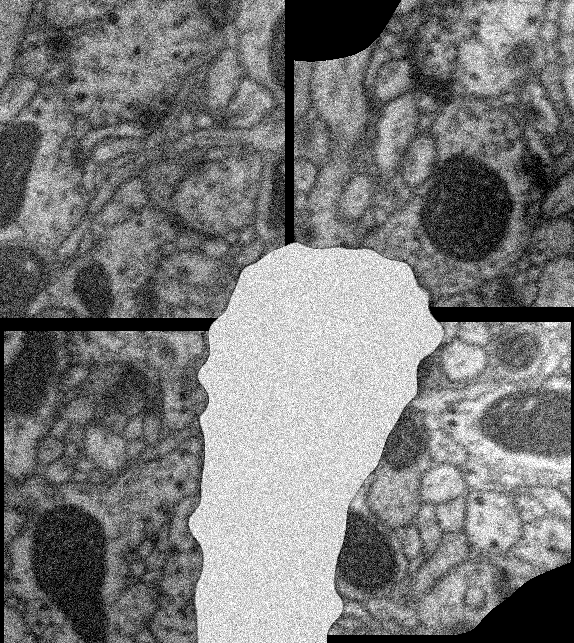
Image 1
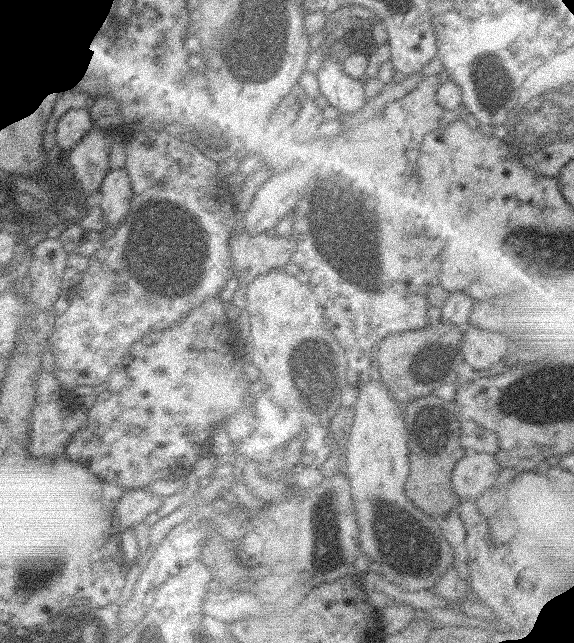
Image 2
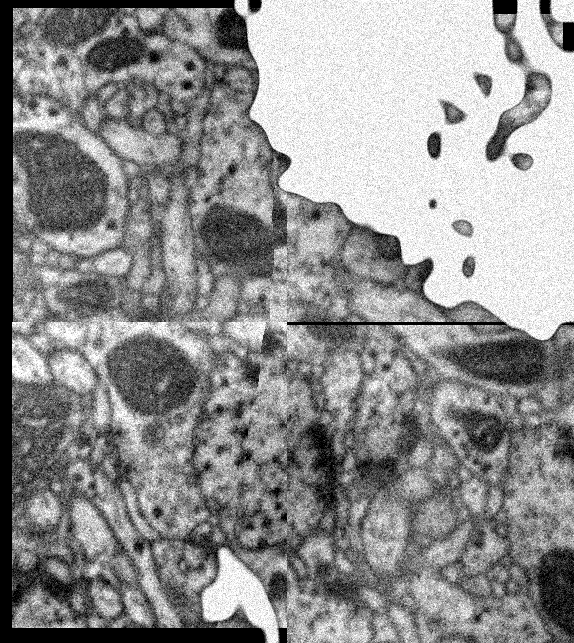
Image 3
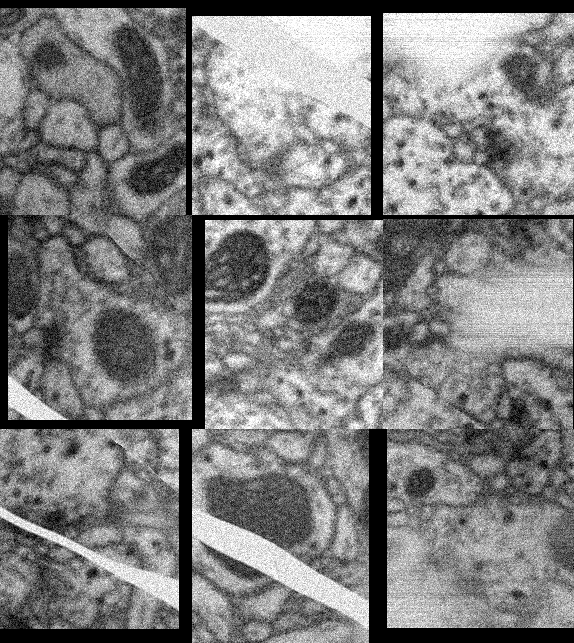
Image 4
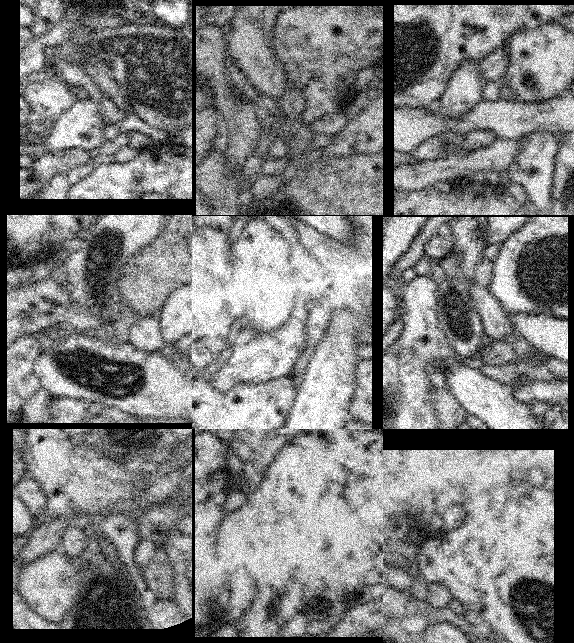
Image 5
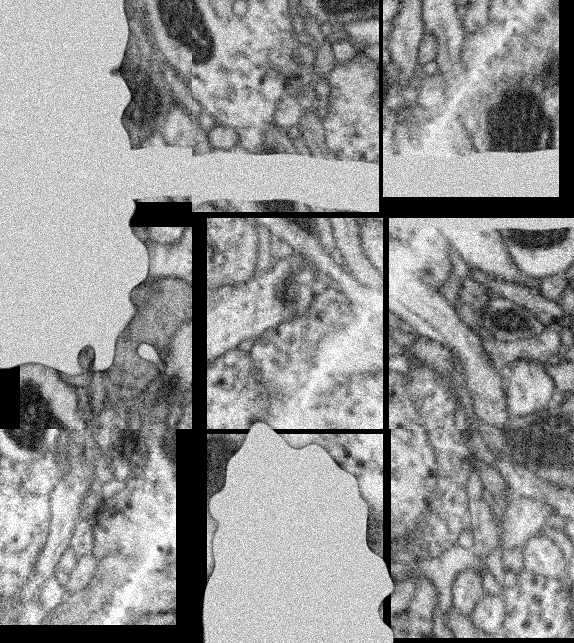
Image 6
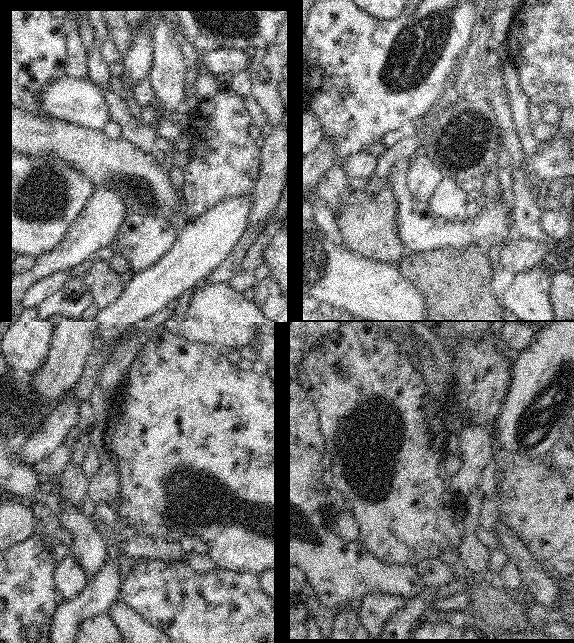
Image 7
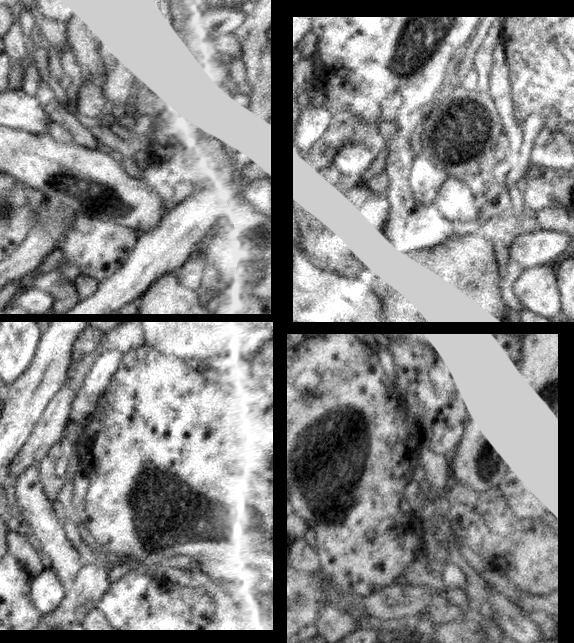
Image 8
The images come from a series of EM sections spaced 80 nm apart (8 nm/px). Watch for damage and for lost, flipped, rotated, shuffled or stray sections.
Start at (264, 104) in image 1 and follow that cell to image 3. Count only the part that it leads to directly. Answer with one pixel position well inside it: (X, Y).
(341, 377)

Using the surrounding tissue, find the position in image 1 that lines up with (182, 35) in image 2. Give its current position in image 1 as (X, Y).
(530, 13)

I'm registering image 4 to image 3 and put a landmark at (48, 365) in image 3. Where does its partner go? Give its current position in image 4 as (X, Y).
(103, 241)

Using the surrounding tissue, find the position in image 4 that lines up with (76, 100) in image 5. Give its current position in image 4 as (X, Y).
(447, 262)

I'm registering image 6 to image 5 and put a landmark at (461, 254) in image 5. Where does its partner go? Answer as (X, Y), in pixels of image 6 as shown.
(565, 300)

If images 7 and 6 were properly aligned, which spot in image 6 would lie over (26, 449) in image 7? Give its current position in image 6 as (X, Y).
(532, 481)

